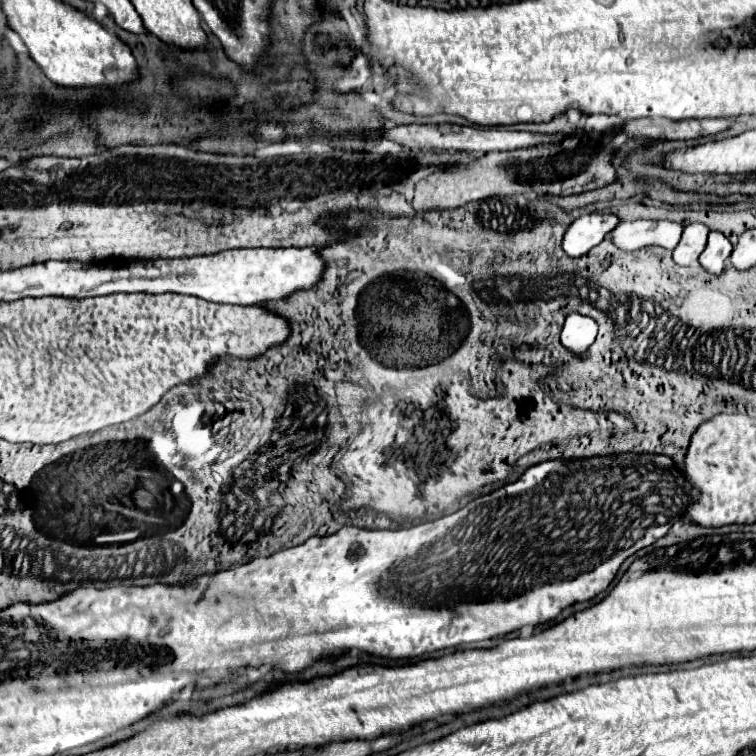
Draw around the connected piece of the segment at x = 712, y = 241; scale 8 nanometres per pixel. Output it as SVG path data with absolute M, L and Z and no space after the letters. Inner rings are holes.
M709 232L709 240L705 250L699 256L699 264L711 274L719 276L725 272L725 262L731 256L733 246L721 232Z

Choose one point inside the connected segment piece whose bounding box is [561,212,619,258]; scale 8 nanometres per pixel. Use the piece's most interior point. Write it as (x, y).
(585, 233)

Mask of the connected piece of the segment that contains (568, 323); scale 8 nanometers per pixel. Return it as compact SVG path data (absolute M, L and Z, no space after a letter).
M569 314L561 330L563 346L573 350L575 354L585 354L585 350L593 344L595 336L597 336L595 320L583 314Z

